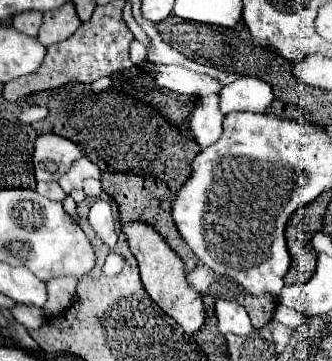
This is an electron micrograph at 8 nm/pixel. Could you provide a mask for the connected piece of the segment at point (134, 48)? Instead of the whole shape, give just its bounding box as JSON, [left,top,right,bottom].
[130,39,146,65]

